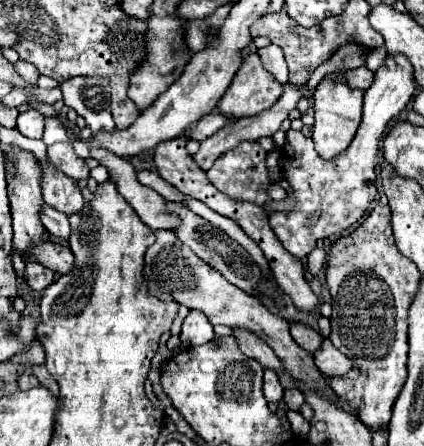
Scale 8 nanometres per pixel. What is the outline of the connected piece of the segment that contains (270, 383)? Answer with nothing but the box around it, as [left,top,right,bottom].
[263,370,283,402]

